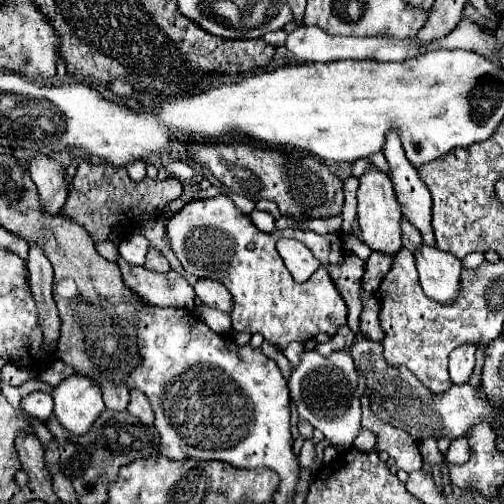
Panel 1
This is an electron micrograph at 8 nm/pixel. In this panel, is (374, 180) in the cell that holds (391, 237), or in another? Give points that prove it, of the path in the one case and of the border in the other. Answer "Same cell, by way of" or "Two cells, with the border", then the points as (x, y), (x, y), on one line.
Same cell, by way of (380, 207)

